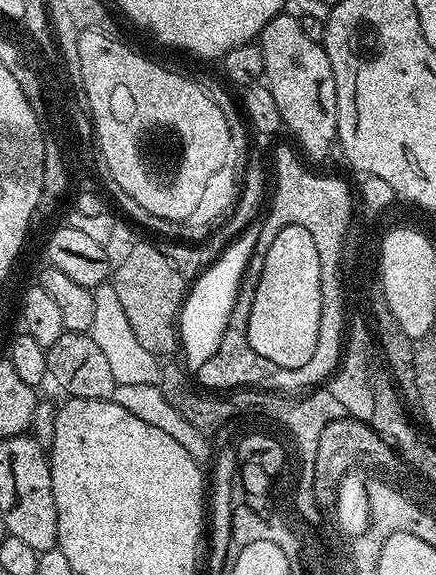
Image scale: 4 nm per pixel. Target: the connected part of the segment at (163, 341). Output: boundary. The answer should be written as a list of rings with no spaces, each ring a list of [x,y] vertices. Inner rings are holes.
[[[134,245],[126,253],[122,262],[117,262],[112,273],[112,284],[116,291],[116,299],[120,299],[120,307],[124,307],[124,315],[128,315],[128,324],[132,327],[132,335],[157,358],[168,358],[168,351],[174,348],[174,318],[182,311],[183,298],[187,290],[183,282],[179,281],[167,259],[164,259],[158,245]]]

